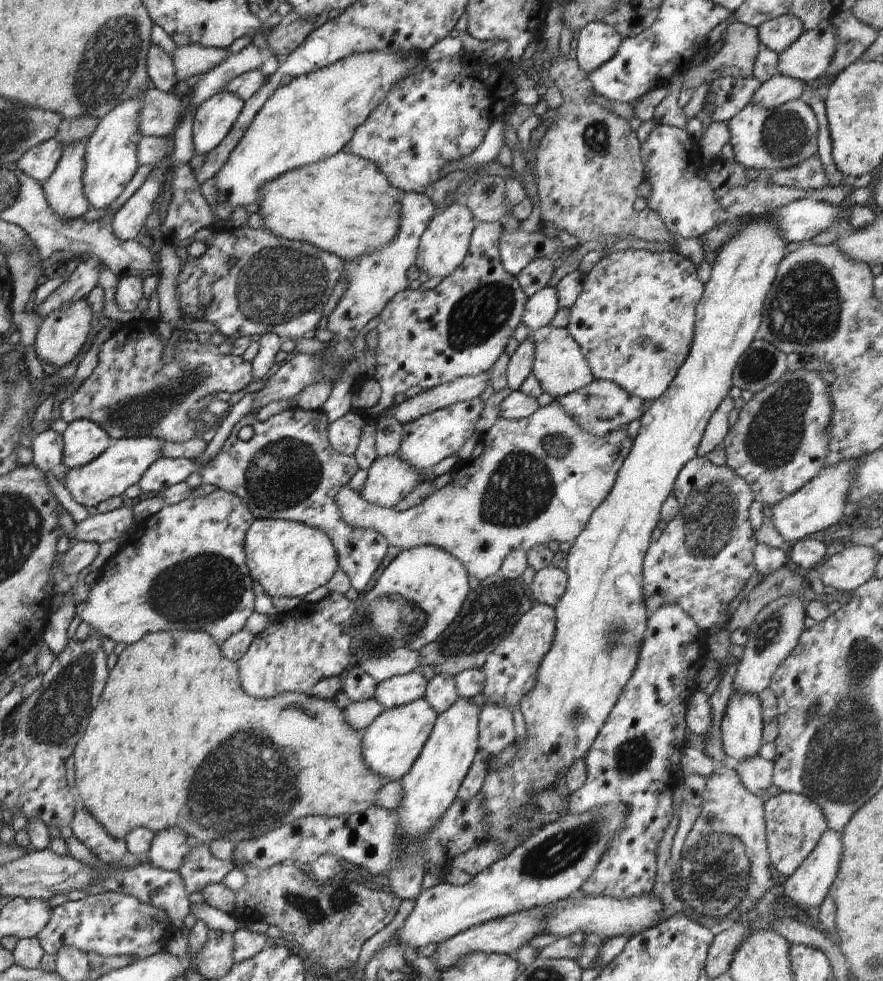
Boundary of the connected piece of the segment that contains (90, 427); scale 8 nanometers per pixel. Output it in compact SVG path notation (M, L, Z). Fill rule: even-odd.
M76 419L68 423L62 435L63 463L70 469L89 465L117 441L99 424L88 419Z

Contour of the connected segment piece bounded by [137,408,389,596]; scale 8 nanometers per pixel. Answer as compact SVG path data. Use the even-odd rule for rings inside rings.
M286 409L281 413L262 421L259 412L252 412L234 425L228 435L222 450L215 459L205 465L198 465L190 459L173 459L160 457L137 482L141 492L160 492L175 484L184 482L190 474L201 474L203 484L212 484L219 489L235 494L250 509L255 519L286 519L298 521L308 526L317 528L328 535L335 546L339 568L349 576L352 588L355 588L360 596L369 590L373 584L376 569L386 556L389 542L372 529L361 529L350 526L343 518L336 502L338 491L349 484L350 479L358 472L359 466L354 455L346 456L332 448L329 443L327 428L329 425L326 413L319 411L304 411L303 409ZM244 426L250 426L254 430L252 438L242 441L238 438L238 431Z

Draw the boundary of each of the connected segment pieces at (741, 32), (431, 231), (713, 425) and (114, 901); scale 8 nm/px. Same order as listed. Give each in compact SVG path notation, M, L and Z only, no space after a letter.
M735 21L727 26L722 38L724 39L724 44L718 52L715 52L714 56L711 56L699 65L691 66L690 70L688 70L688 78L683 76L683 90L685 90L686 86L695 89L704 80L712 82L722 77L742 78L753 74L755 60L762 47L762 44L759 42L757 27L751 27Z
M462 201L447 206L432 217L428 228L421 236L417 247L416 266L430 278L435 276L444 278L452 274L468 254L471 234L479 224L479 220Z
M728 395L710 417L697 450L698 457L706 457L708 452L712 452L716 446L720 446L720 443L723 442L731 427L728 423L728 414L733 408L734 399Z
M108 891L54 907L50 922L36 938L45 954L53 956L61 946L70 945L85 953L96 952L105 957L130 955L134 962L167 951L167 944L173 938L174 931L164 909L144 904L130 895Z

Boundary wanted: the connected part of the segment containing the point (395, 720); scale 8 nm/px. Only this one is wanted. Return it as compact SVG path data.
M422 697L393 709L386 709L362 732L362 754L367 765L386 782L400 780L412 768L430 738L437 712Z

